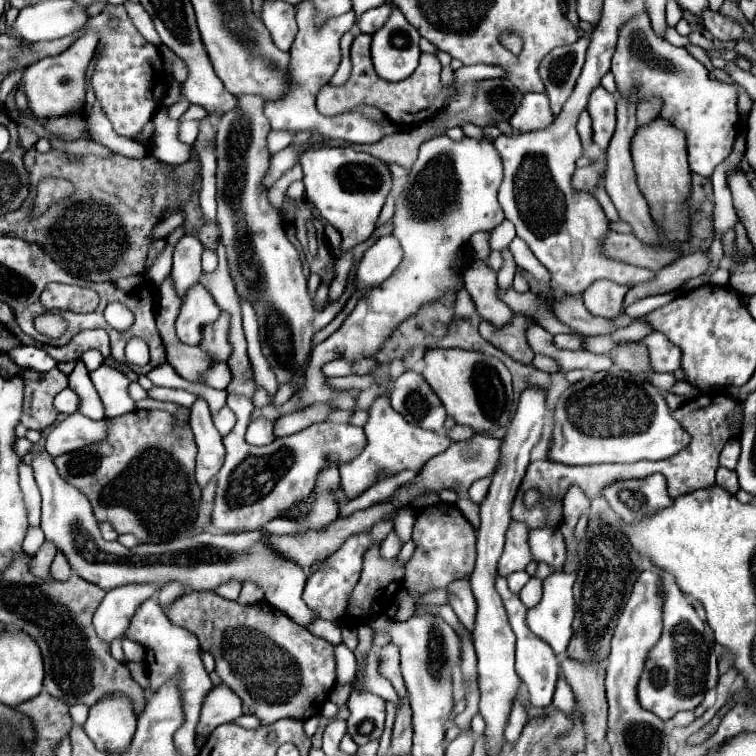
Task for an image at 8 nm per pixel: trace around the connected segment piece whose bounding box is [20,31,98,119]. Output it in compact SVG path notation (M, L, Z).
M86 31L64 53L54 55L54 57L44 57L26 69L26 73L20 81L20 87L24 89L24 93L28 97L30 111L34 115L38 115L42 119L46 119L50 115L60 117L60 115L68 115L76 107L84 105L84 73L90 63L88 59L92 59L92 55L94 55L96 45L98 45L96 31Z

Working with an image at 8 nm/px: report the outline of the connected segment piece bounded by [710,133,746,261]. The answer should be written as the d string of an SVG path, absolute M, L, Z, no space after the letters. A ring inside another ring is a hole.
M740 133L736 137L736 143L732 147L732 153L730 157L720 163L712 175L712 187L714 187L714 199L716 199L716 209L714 209L714 227L716 227L716 237L714 237L714 243L710 247L712 251L712 261L720 261L722 257L722 243L720 243L720 235L724 231L728 231L730 227L736 225L738 221L738 215L732 207L732 197L730 197L730 189L726 185L726 175L736 167L736 163L740 163L742 155L744 155L744 147L746 147L746 137L744 133Z

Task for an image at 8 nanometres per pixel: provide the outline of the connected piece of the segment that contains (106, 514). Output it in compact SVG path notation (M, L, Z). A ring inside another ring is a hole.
M132 411L108 421L108 441L54 459L60 477L80 489L90 499L94 515L102 517L104 521L110 521L118 533L132 533L142 543L172 541L190 533L200 503L200 489L194 479L196 443L192 439L190 427L176 425L174 417L166 411Z

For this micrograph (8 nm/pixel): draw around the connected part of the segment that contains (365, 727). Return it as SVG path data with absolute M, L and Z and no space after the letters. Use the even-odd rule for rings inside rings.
M352 691L348 699L348 735L358 743L366 745L370 739L378 739L384 731L386 709L382 699L372 693Z

